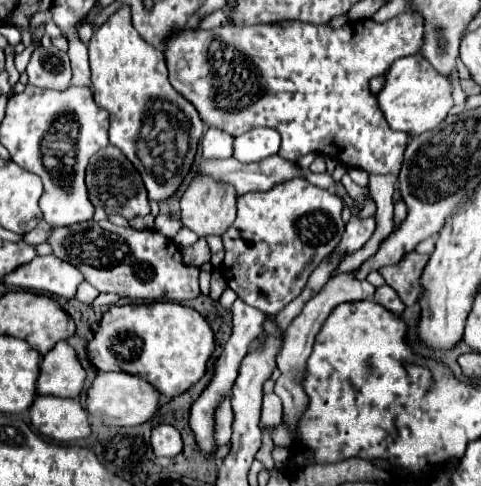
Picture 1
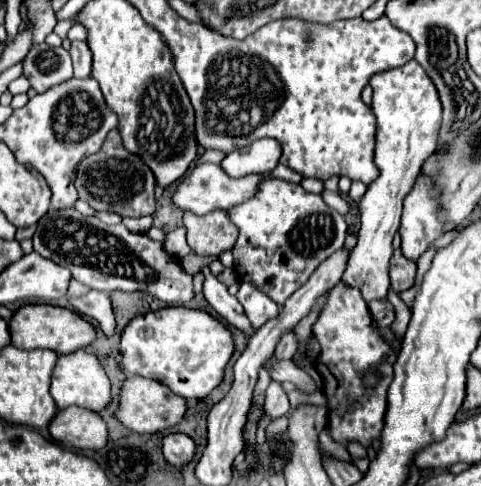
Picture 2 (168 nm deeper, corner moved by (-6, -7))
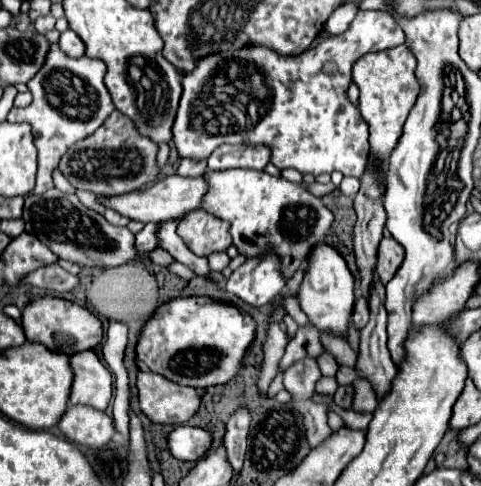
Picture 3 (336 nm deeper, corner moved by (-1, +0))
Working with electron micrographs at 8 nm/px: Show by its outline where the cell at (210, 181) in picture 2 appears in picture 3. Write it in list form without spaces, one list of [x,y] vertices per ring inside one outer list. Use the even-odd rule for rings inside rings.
[[[178,173],[168,175],[160,181],[156,181],[152,187],[146,187],[142,191],[134,191],[116,199],[102,199],[102,203],[106,207],[112,207],[116,211],[120,211],[122,215],[134,219],[134,221],[142,221],[142,223],[164,223],[170,219],[180,219],[182,215],[186,215],[188,211],[200,209],[200,203],[204,199],[208,191],[208,181],[204,175],[200,177],[182,177]]]

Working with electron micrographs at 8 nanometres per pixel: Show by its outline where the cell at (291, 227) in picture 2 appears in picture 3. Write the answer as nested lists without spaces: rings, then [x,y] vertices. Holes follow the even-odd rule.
[[[230,169],[226,173],[208,171],[206,179],[210,181],[210,189],[202,201],[202,209],[230,223],[230,233],[238,253],[248,259],[264,257],[268,253],[278,255],[284,281],[292,279],[300,263],[306,261],[312,249],[322,243],[332,229],[332,211],[304,185],[256,169]]]

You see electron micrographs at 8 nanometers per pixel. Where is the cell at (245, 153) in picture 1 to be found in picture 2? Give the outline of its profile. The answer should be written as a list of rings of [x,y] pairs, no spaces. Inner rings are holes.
[[[263,138],[255,140],[249,148],[229,152],[219,166],[233,178],[247,174],[271,174],[271,170],[279,164],[279,158],[281,146],[271,138]]]

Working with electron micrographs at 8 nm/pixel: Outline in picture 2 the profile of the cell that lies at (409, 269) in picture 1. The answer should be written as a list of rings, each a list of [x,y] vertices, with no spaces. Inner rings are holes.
[[[397,248],[391,258],[391,288],[395,292],[409,290],[415,284],[415,272],[417,272],[417,264],[407,260],[403,252]]]

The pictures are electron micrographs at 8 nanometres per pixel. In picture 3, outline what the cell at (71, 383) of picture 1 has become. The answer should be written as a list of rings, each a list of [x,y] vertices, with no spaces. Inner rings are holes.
[[[94,351],[70,355],[74,381],[70,387],[70,405],[90,405],[104,411],[112,397],[112,375]]]

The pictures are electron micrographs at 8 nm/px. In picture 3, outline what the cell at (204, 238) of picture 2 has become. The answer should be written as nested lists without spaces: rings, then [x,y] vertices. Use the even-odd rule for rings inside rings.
[[[204,209],[190,211],[178,223],[178,235],[196,255],[208,257],[214,251],[226,251],[232,245],[230,225]]]

